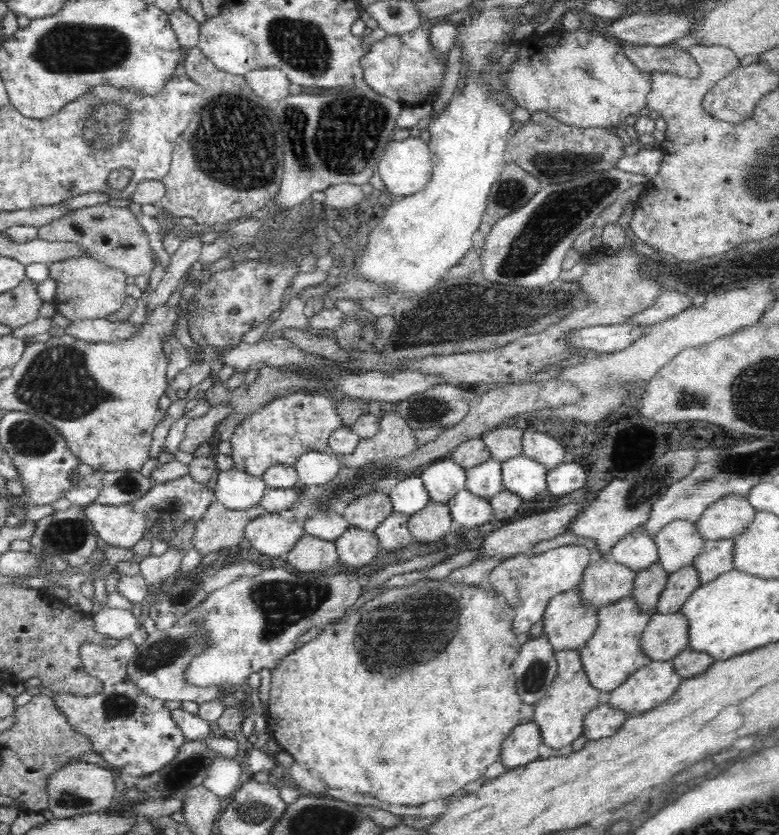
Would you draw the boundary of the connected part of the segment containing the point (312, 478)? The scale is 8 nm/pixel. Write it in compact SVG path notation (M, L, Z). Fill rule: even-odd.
M318 451L306 452L295 465L299 482L305 486L328 484L343 468L333 454Z

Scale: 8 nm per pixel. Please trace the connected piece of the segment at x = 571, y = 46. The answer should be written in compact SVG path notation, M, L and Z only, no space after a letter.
M552 29L534 35L538 35L538 38L526 38L518 44L521 47L518 64L510 66L502 76L504 90L514 96L516 104L526 108L531 116L536 111L544 111L544 114L550 115L552 119L558 119L570 127L608 129L608 126L625 124L625 118L630 114L638 114L647 105L647 96L651 92L652 79L655 77L651 76L650 72L636 68L631 60L624 56L622 48L616 42L606 40L602 34L592 34L588 30L566 32Z

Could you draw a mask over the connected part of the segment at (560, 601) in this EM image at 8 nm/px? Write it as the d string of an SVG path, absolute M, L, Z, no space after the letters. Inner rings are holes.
M581 585L553 596L549 600L542 617L542 633L547 636L552 648L556 651L576 649L580 644L587 643L592 638L590 634L580 634L580 632L588 632L588 628L592 628L592 612L588 612L588 608L595 608L595 605L584 604Z

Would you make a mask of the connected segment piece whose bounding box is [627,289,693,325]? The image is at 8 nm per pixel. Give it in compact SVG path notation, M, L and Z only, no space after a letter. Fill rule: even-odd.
M664 289L647 310L632 315L630 324L653 325L664 319L676 316L692 306L692 297L674 290Z

